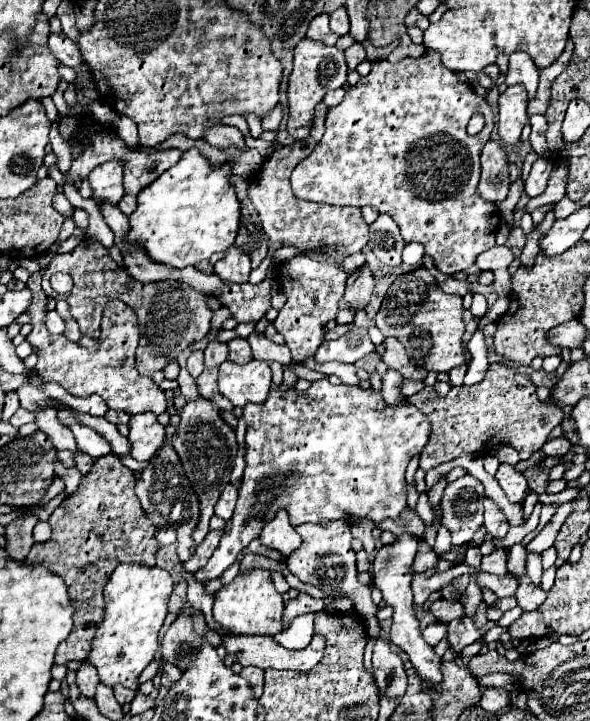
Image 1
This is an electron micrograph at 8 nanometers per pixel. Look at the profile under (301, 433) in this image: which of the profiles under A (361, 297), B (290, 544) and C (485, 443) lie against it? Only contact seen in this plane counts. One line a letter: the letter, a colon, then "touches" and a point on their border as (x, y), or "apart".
A: apart
B: touches (273, 518)
C: touches (428, 420)

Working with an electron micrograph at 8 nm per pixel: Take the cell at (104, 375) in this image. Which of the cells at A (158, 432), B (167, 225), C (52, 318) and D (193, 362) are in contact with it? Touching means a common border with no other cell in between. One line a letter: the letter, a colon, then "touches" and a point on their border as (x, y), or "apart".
A: touches (144, 412)
B: apart
C: touches (48, 328)
D: apart

